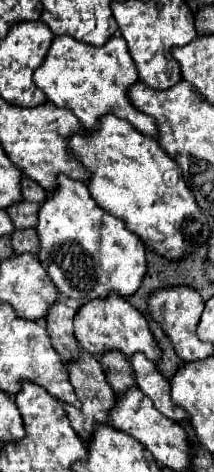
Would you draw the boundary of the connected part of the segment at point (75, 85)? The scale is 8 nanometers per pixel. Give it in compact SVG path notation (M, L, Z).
M68 35L54 37L44 65L34 73L34 81L46 93L48 101L52 101L58 107L70 109L88 131L98 129L100 119L112 113L118 119L128 121L134 129L138 129L144 135L158 135L156 121L144 115L142 111L134 109L134 105L128 99L128 89L138 81L138 69L122 37L112 37L102 47L84 45Z

